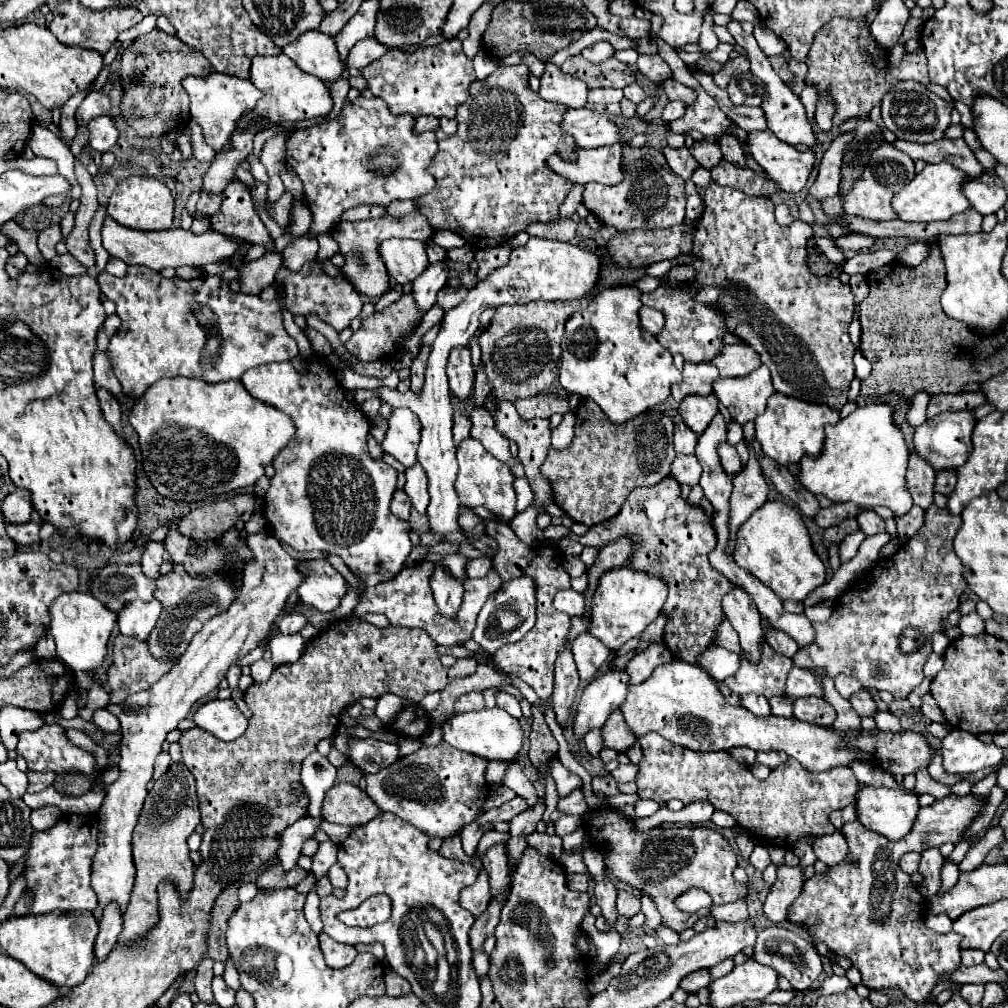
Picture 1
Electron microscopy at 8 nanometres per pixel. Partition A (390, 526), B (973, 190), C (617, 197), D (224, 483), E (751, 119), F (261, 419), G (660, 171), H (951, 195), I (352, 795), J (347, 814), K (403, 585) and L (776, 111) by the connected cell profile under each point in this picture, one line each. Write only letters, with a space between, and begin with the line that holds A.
A
B
C G
D F
E
H
I J
K
L

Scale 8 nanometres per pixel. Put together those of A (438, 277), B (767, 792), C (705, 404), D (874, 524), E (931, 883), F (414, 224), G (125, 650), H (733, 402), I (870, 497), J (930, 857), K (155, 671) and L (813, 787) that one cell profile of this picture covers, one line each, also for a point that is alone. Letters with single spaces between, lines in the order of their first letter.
A
B L
C
D
E J
F
G K
H
I

